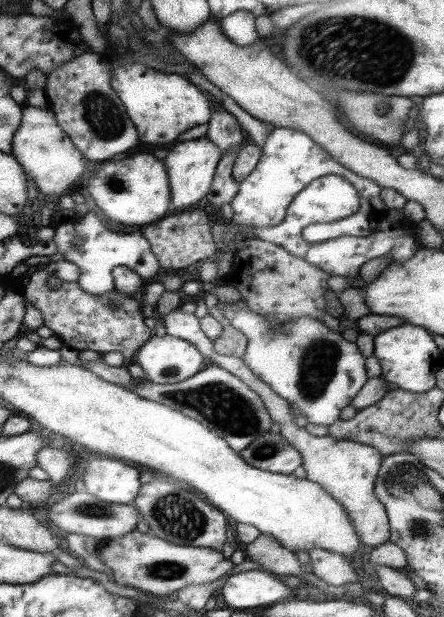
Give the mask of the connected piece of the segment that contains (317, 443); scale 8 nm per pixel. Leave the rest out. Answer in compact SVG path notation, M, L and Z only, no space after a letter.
M179 309L171 311L167 316L159 318L166 329L166 335L184 340L196 347L202 358L226 370L229 374L240 379L252 392L259 396L267 410L271 422L280 426L280 437L285 439L301 455L301 466L305 470L305 479L319 484L336 502L339 502L348 513L352 526L359 541L370 548L389 540L389 524L384 505L374 494L374 481L382 458L377 450L359 443L346 440L336 440L330 436L314 437L308 435L303 428L298 428L293 421L292 410L288 402L280 398L265 382L256 378L241 358L234 358L218 354L212 350L212 340L202 333L200 323L192 314L182 313Z

